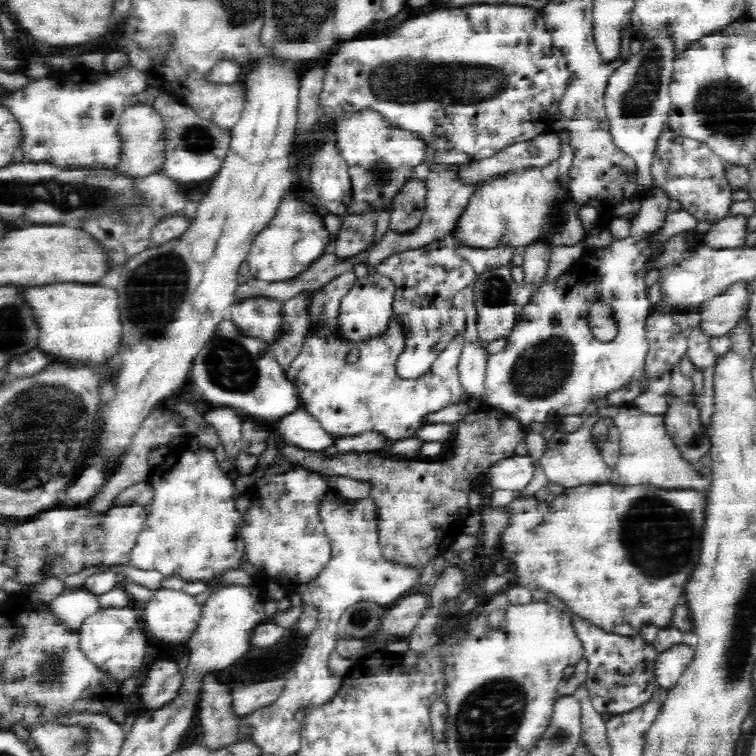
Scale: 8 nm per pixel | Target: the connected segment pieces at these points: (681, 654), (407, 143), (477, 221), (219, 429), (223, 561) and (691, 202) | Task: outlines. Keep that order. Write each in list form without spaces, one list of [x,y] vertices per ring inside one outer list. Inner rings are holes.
[[[679,644],[661,652],[655,662],[655,677],[660,689],[669,691],[688,663],[692,660],[695,650],[686,644]]]
[[[372,109],[346,116],[333,128],[334,145],[350,170],[355,200],[373,202],[378,210],[388,209],[396,192],[400,192],[406,178],[420,164],[424,156],[424,141],[406,130],[386,125],[380,114]]]
[[[530,166],[518,171],[498,175],[476,187],[466,208],[461,211],[457,226],[453,234],[472,248],[500,248],[510,247],[517,251],[520,246],[528,248],[535,244],[542,244],[548,249],[556,246],[570,246],[584,237],[582,221],[579,217],[580,206],[573,197],[571,187],[562,184],[559,179],[546,180],[544,172],[537,166]]]
[[[229,407],[214,408],[204,417],[218,434],[226,452],[226,461],[234,460],[242,447],[241,430],[246,418],[238,416],[238,412]]]
[[[189,437],[164,456],[160,464],[151,468],[147,478],[152,487],[151,510],[147,514],[142,532],[129,552],[128,563],[138,570],[155,568],[165,578],[179,576],[184,580],[212,579],[218,574],[239,569],[245,559],[245,542],[242,539],[242,515],[234,504],[241,496],[236,487],[236,479],[230,478],[226,464],[218,464],[214,451],[193,444]]]
[[[666,127],[652,148],[650,175],[655,188],[660,189],[669,200],[680,202],[680,210],[714,225],[729,215],[733,203],[732,188],[726,180],[722,162],[723,159],[707,144],[680,136]]]

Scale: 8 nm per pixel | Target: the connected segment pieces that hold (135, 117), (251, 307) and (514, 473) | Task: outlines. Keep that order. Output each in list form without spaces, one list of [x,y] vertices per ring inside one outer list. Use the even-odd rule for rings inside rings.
[[[140,105],[127,108],[118,120],[118,141],[120,141],[120,152],[118,152],[118,164],[113,166],[116,175],[124,178],[146,178],[150,174],[160,172],[162,166],[162,122],[148,105]]]
[[[264,297],[236,300],[230,306],[230,322],[246,338],[272,343],[281,319],[281,303]]]
[[[512,455],[498,460],[489,468],[490,484],[498,490],[522,490],[536,472],[536,462],[530,455]]]

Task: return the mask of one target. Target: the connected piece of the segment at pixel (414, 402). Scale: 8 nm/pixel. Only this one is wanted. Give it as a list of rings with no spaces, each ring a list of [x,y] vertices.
[[[322,290],[310,292],[308,294],[304,294],[305,296],[305,311],[307,312],[307,322],[306,322],[306,332],[305,338],[303,339],[303,346],[298,356],[290,362],[290,366],[285,368],[286,376],[297,386],[298,394],[300,394],[300,402],[302,405],[302,409],[305,412],[308,412],[318,423],[322,425],[322,428],[330,435],[330,437],[334,438],[334,440],[338,438],[344,438],[344,436],[360,436],[360,434],[364,434],[364,432],[374,432],[374,434],[378,434],[378,436],[382,436],[384,438],[384,447],[380,452],[375,453],[383,453],[384,455],[391,455],[390,448],[396,444],[396,442],[400,442],[400,440],[406,440],[406,438],[414,438],[417,436],[417,432],[426,424],[426,416],[428,414],[433,414],[434,412],[438,412],[449,406],[450,403],[458,402],[458,400],[463,400],[466,395],[465,390],[463,389],[461,380],[459,379],[459,356],[461,355],[461,351],[463,345],[465,344],[465,339],[460,334],[456,334],[446,346],[445,350],[442,350],[440,354],[436,357],[436,360],[432,362],[432,366],[424,372],[424,374],[420,374],[418,378],[402,378],[397,373],[396,363],[398,357],[402,352],[404,352],[404,348],[406,348],[406,333],[405,326],[401,321],[398,315],[394,314],[393,318],[390,319],[390,324],[387,326],[387,330],[383,331],[382,335],[379,335],[377,338],[363,339],[362,341],[352,341],[350,339],[342,338],[337,334],[337,329],[332,324],[329,324],[327,319],[314,319],[314,315],[312,315],[312,304],[314,304],[314,300],[316,300],[316,295],[320,294]]]

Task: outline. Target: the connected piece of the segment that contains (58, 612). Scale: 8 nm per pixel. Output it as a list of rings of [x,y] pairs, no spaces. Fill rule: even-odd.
[[[82,588],[62,590],[54,599],[44,603],[46,613],[66,631],[77,631],[87,616],[98,610],[97,597]]]

